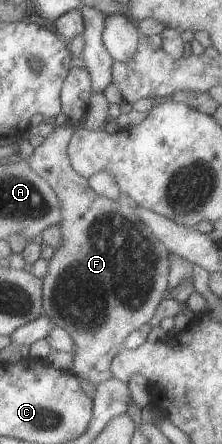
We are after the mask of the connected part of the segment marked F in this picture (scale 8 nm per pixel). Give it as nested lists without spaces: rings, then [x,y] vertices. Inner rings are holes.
[[[67,120],[48,135],[44,143],[37,147],[34,157],[27,161],[56,188],[63,203],[63,215],[66,216],[61,223],[63,246],[56,250],[49,261],[44,278],[45,314],[53,319],[56,326],[69,331],[75,339],[77,354],[72,372],[98,386],[116,378],[113,363],[125,349],[125,340],[132,332],[151,323],[171,290],[172,251],[138,215],[140,205],[131,195],[123,193],[119,200],[100,195],[91,186],[90,180],[76,171],[69,147],[79,129],[78,123]]]

